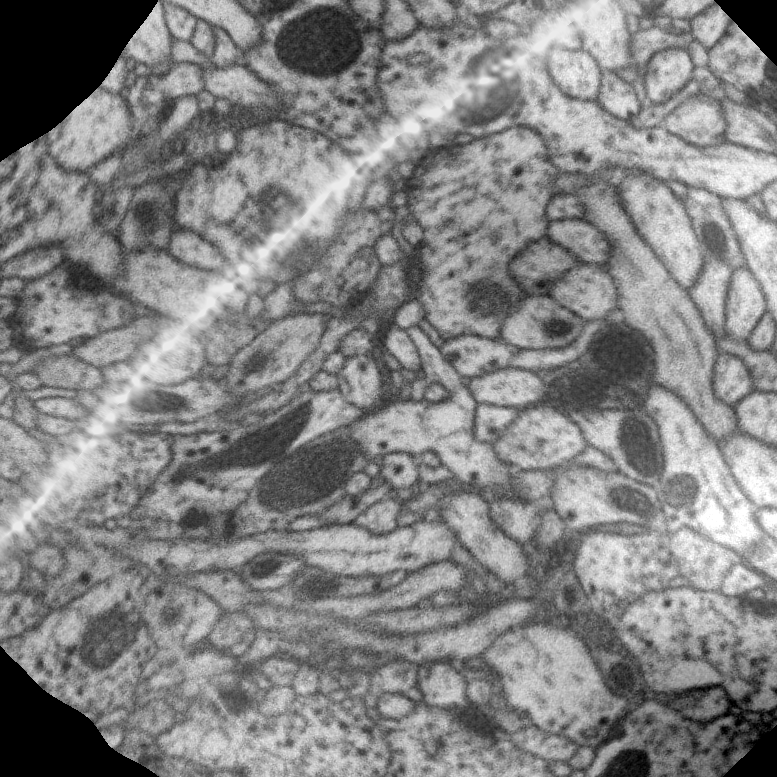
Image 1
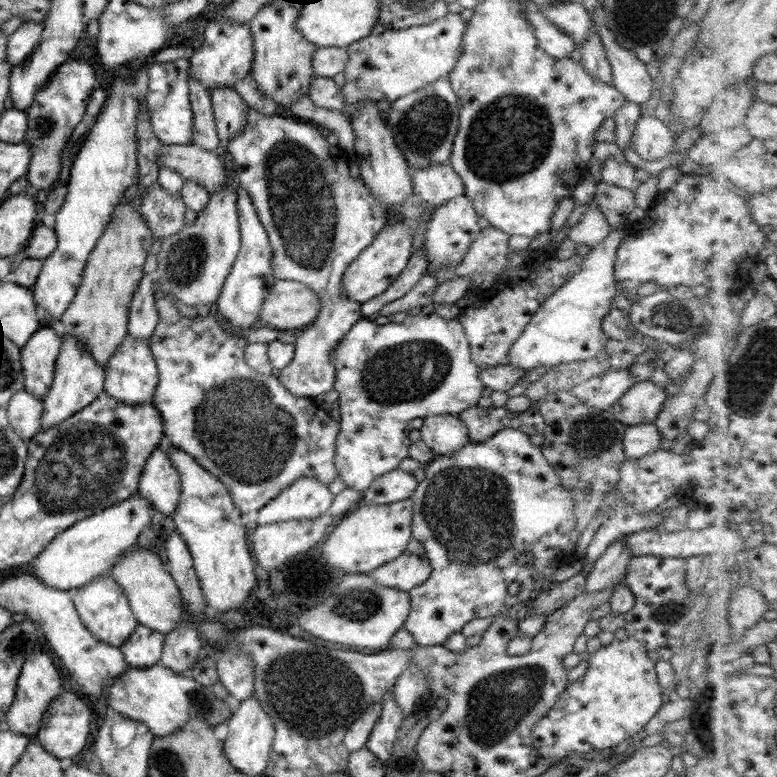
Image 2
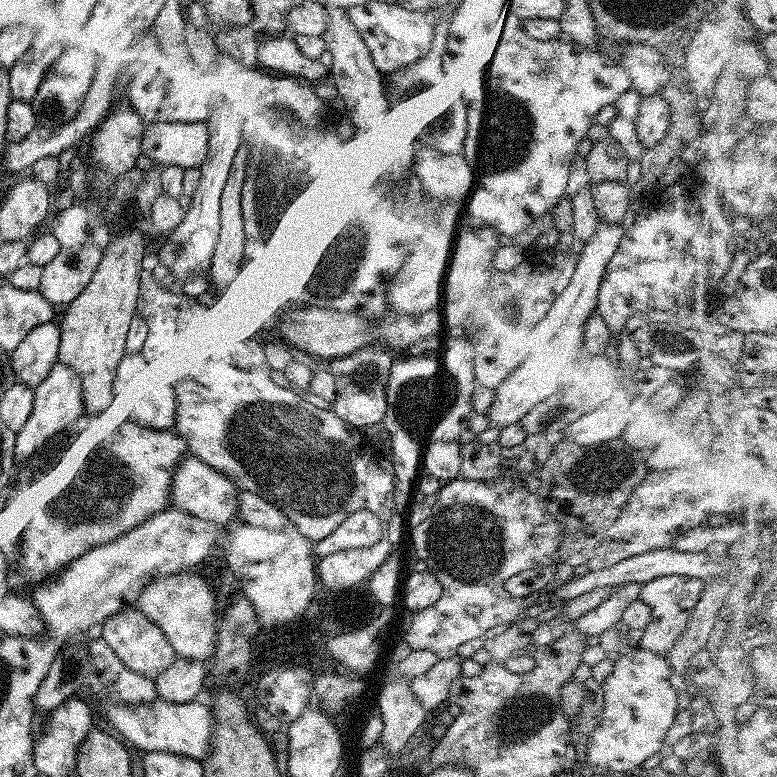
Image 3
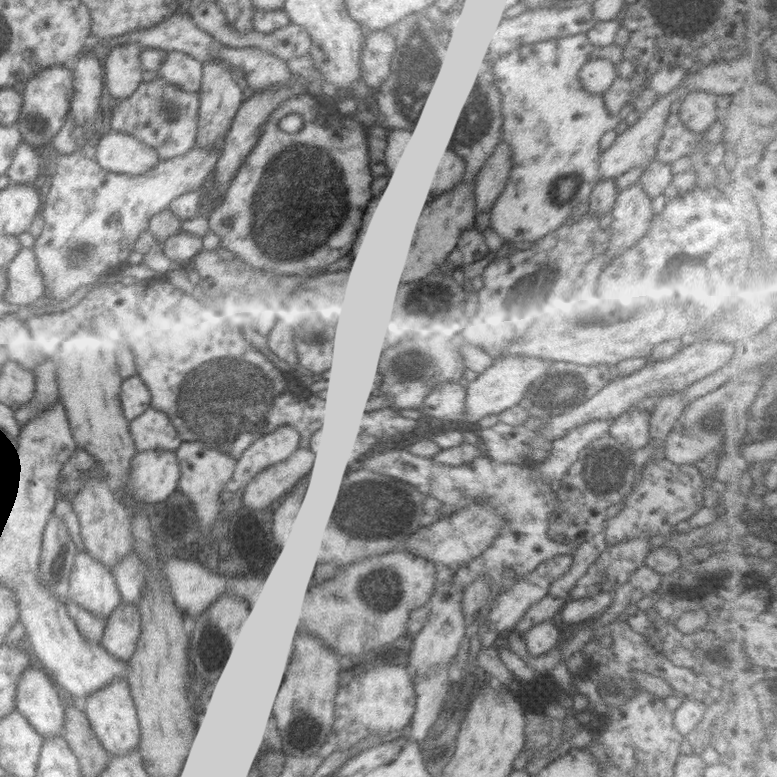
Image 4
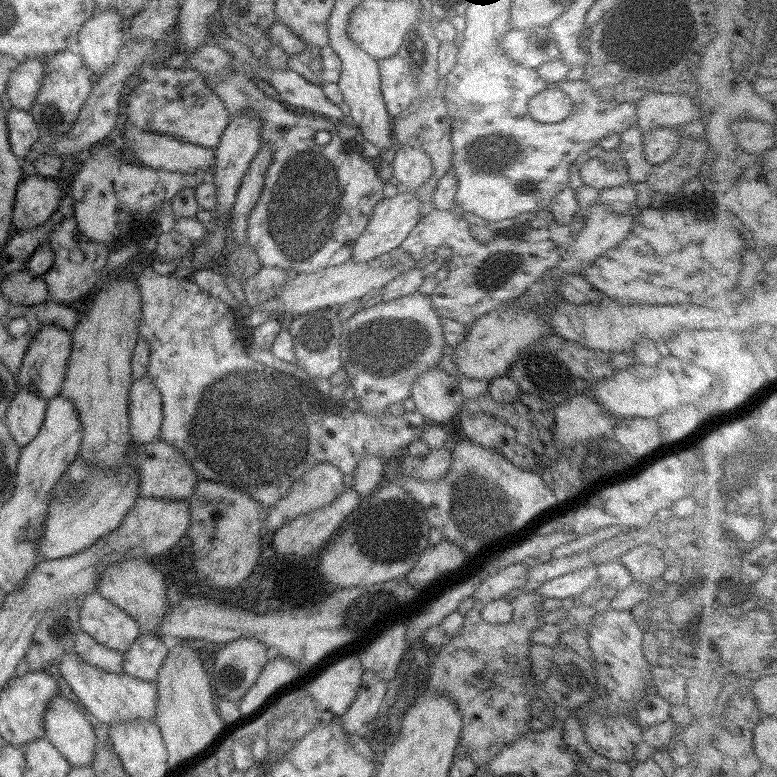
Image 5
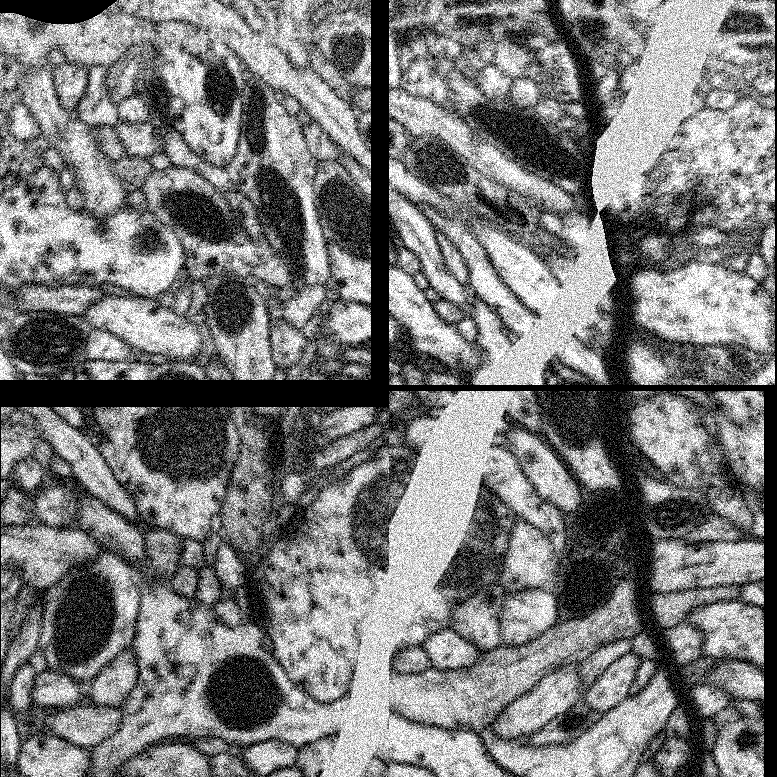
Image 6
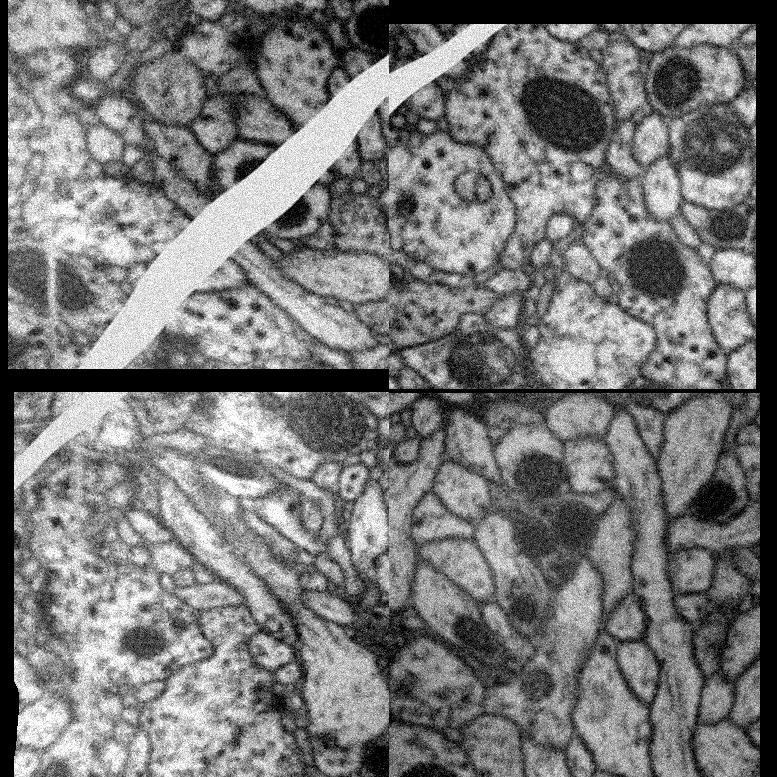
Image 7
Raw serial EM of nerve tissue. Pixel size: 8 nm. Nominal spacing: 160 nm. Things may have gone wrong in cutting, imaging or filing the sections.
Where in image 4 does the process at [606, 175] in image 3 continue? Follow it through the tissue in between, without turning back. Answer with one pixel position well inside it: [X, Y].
[637, 145]

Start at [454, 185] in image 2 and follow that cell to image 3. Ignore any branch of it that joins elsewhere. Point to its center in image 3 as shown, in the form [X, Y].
[446, 178]

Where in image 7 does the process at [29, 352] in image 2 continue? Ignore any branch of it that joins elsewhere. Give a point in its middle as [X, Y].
[732, 326]

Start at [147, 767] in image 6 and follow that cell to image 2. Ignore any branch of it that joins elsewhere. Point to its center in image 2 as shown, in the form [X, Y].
[7, 231]

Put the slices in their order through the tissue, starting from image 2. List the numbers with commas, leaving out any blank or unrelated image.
2, 3, 5, 4, 6, 1, 7

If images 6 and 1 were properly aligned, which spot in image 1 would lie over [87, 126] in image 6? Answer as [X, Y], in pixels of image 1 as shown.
[35, 388]

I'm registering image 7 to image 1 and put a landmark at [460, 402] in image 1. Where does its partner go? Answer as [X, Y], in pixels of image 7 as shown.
[420, 481]

